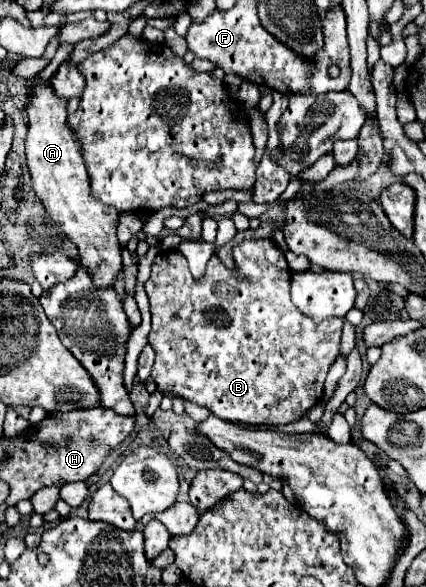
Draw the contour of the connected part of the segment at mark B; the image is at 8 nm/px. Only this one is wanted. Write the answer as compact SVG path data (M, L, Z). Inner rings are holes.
M272 240L240 242L240 244L234 246L232 256L234 256L234 268L226 268L224 262L216 254L212 254L212 258L206 264L204 276L200 280L196 280L190 274L188 262L186 262L182 252L160 250L156 254L156 258L152 262L152 274L150 274L148 282L144 284L148 300L150 300L150 312L152 312L152 330L148 334L148 342L152 344L152 348L156 352L156 360L154 360L154 366L152 366L152 378L158 384L160 392L174 392L176 396L184 396L186 400L208 408L212 414L216 414L218 418L224 418L224 420L244 422L244 424L268 424L268 426L296 422L304 416L306 410L316 406L324 396L324 380L326 380L328 368L332 366L332 362L336 360L336 356L340 352L342 320L340 318L326 318L324 322L316 324L316 322L312 322L312 318L308 318L306 314L300 314L300 310L296 310L296 306L292 306L292 300L290 300L290 268L286 264L284 254L280 252L280 248Z

